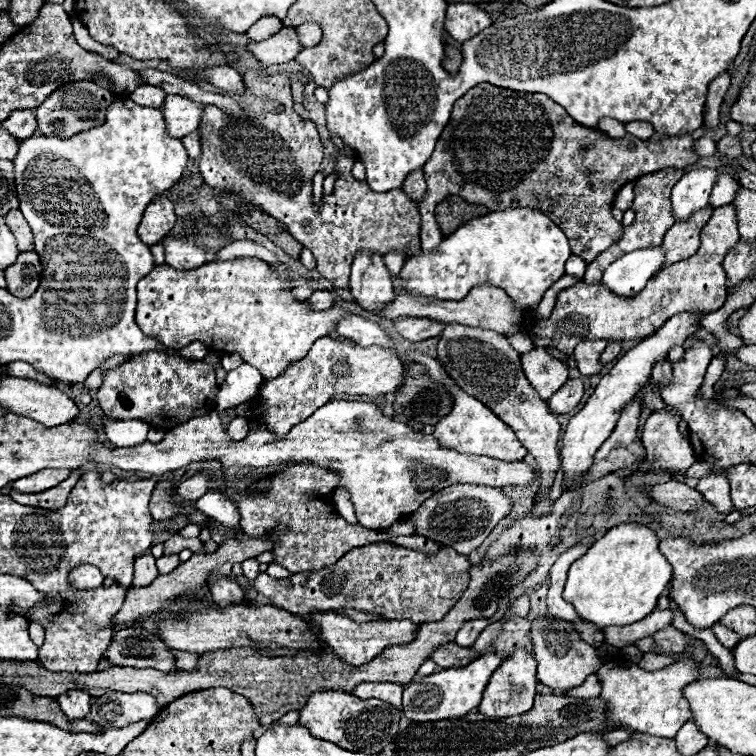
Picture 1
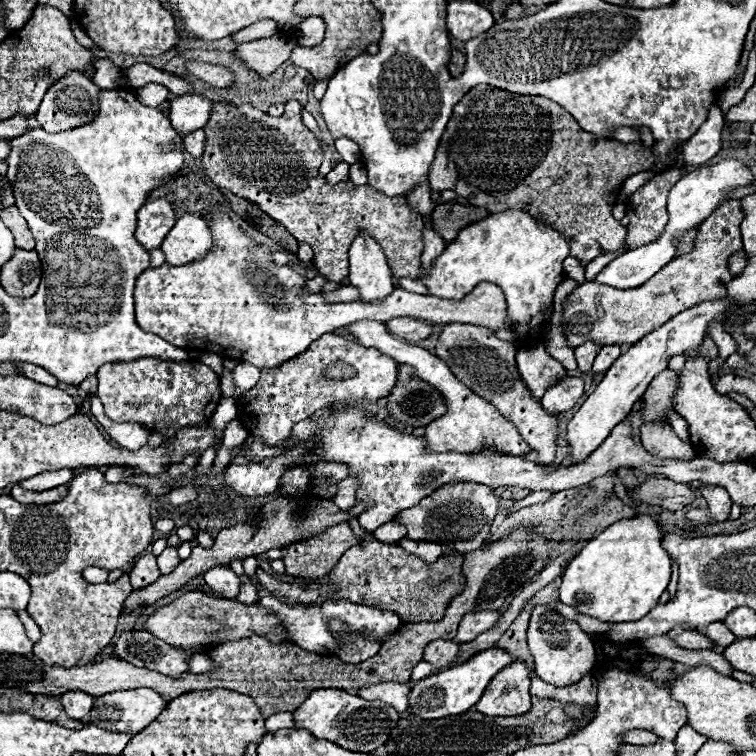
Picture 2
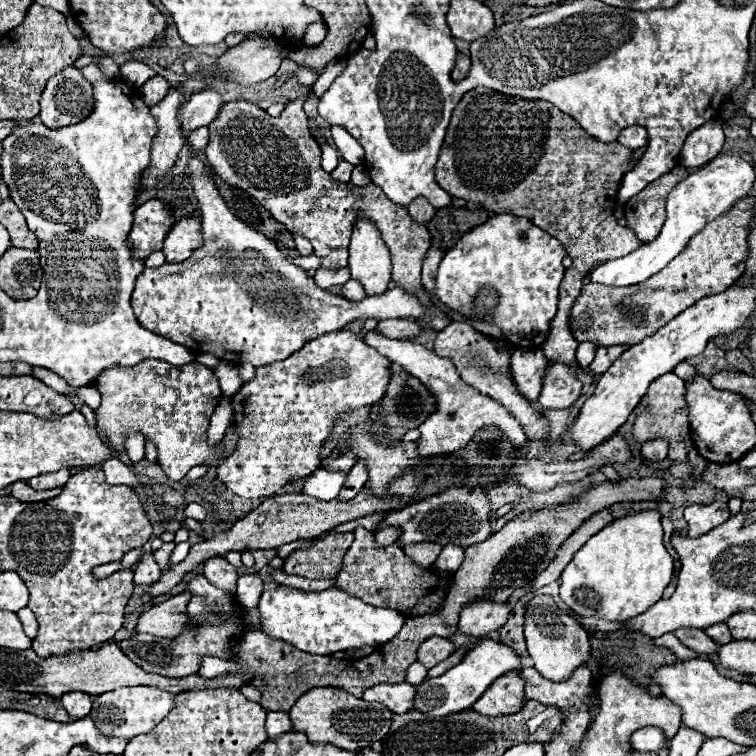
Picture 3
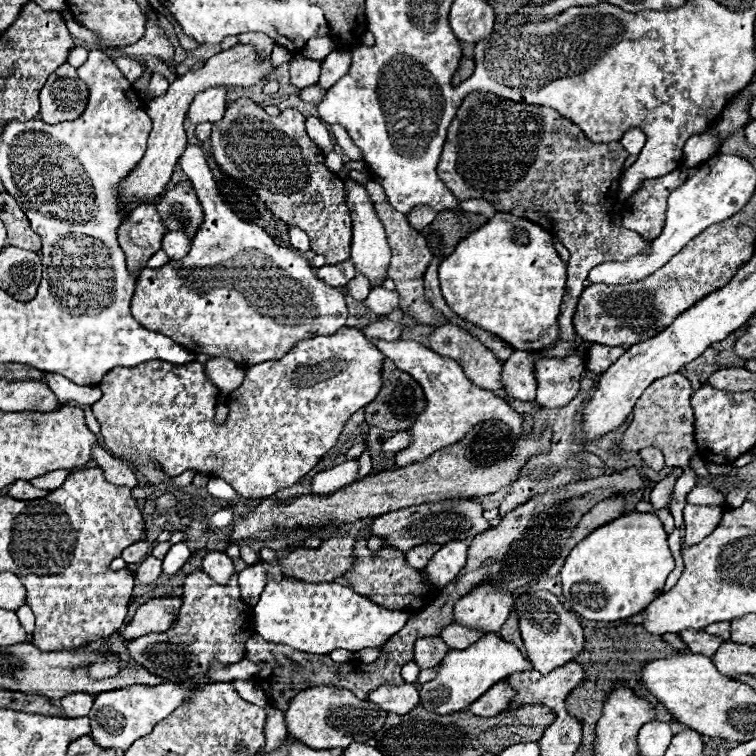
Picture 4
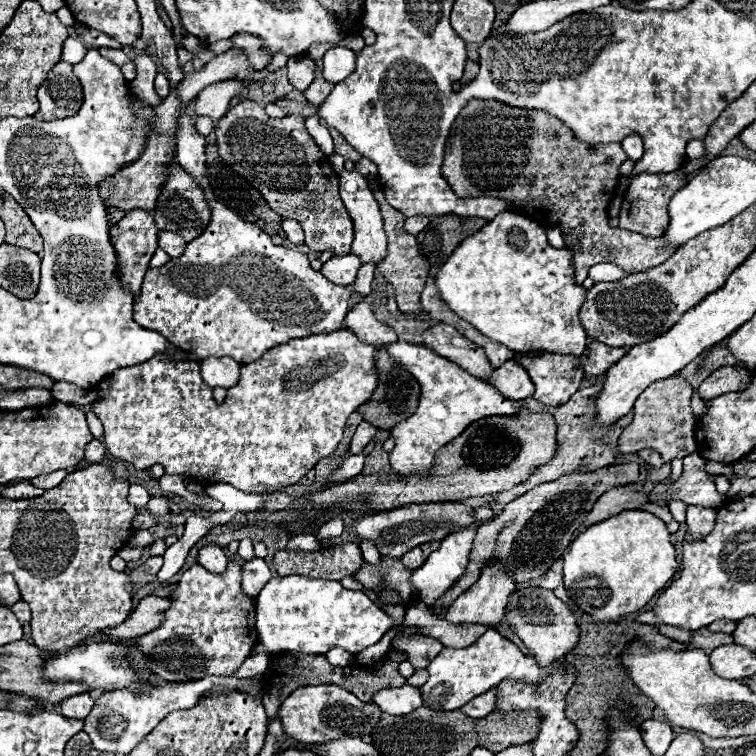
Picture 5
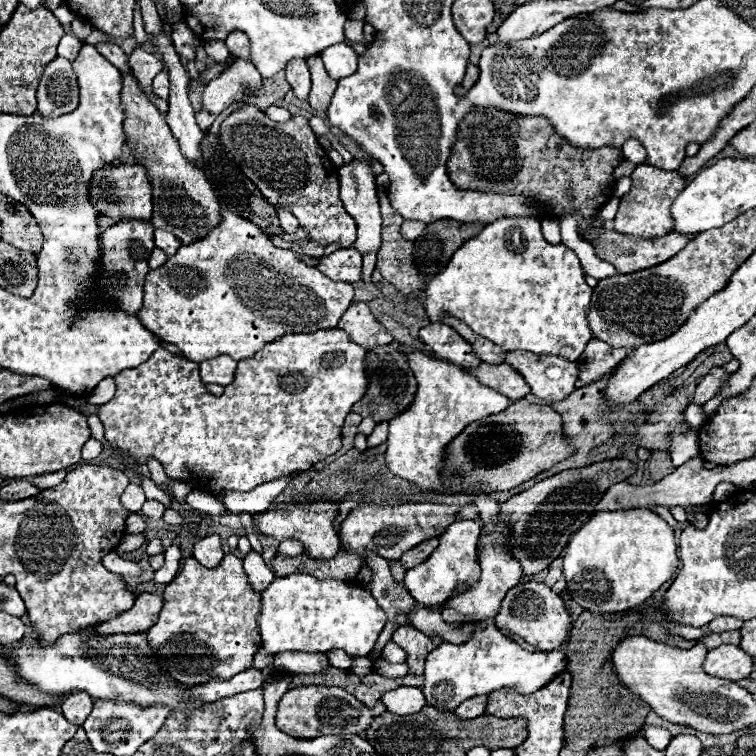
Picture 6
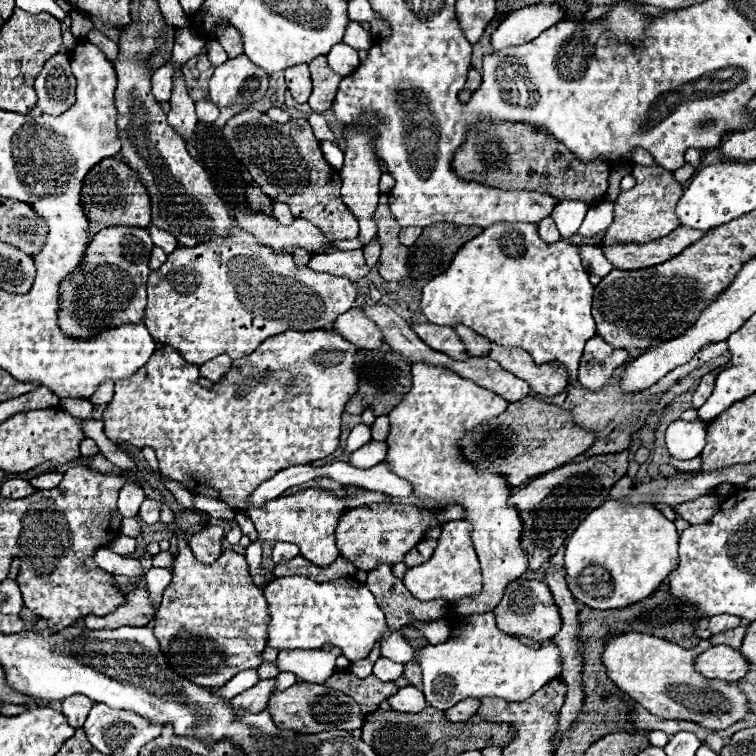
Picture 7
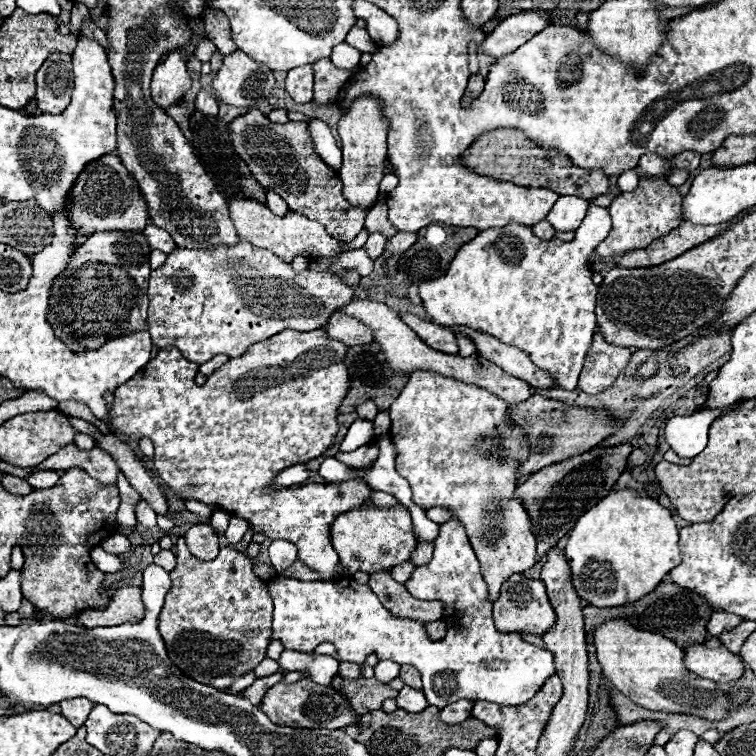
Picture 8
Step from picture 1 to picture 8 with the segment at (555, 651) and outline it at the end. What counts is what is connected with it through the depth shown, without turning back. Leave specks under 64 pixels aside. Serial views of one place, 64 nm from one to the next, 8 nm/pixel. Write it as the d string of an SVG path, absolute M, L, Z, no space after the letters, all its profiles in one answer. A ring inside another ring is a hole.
M522 574L510 576L502 584L500 598L494 602L494 622L500 632L520 632L520 634L536 634L544 636L544 632L552 630L556 624L556 612L546 594L546 586L540 580L524 578Z

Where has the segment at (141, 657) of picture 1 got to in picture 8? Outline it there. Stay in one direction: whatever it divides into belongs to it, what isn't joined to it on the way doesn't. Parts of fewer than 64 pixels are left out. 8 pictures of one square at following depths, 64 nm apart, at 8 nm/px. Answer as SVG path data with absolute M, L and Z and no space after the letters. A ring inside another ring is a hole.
M182 534L178 536L178 544L176 544L176 568L170 572L170 578L172 578L172 588L168 590L166 594L166 600L164 600L164 608L160 612L160 622L158 622L158 628L160 628L160 634L164 636L164 644L168 648L168 656L170 660L176 664L176 668L180 668L184 672L184 676L200 682L200 684L208 684L208 686L214 686L214 688L220 688L220 690L226 690L236 676L242 676L250 670L256 668L256 664L260 664L260 660L266 658L266 648L270 644L270 638L272 638L272 600L268 596L268 584L264 580L260 580L254 572L252 572L252 560L248 556L244 556L242 552L234 550L234 548L222 548L220 554L210 560L210 562L202 562L198 560L196 556L190 554L190 550L186 548L184 540L182 540Z

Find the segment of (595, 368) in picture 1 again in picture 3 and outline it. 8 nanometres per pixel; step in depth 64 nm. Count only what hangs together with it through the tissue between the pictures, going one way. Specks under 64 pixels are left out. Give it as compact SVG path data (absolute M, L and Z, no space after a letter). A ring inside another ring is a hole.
M582 342L580 346L578 346L578 350L576 350L576 360L578 360L578 364L580 364L580 368L588 368L588 364L592 364L592 360L594 360L594 354L596 354L596 344L592 344L592 342Z

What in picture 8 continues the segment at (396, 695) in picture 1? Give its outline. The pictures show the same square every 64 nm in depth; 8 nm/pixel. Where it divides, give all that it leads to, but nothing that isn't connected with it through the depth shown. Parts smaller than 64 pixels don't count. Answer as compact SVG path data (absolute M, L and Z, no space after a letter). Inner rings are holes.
M404 686L394 700L396 700L398 708L404 708L408 712L420 712L420 710L428 708L428 702L426 702L424 694L416 688L410 688L410 686Z

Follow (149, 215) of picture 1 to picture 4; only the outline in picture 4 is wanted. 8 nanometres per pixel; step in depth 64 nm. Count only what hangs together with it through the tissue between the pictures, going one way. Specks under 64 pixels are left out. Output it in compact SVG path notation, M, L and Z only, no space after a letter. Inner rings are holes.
M140 204L128 216L128 222L120 226L120 248L126 254L128 268L138 276L152 254L160 250L160 240L168 232L156 204Z

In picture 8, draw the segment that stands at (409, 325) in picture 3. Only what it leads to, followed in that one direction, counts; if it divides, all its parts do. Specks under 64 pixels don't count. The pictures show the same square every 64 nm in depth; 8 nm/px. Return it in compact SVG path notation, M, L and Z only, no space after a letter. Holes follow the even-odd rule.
M344 312L332 314L332 318L326 324L326 332L328 332L328 336L332 336L332 340L340 340L346 346L374 342L374 332L364 322L356 320L354 316L348 316Z

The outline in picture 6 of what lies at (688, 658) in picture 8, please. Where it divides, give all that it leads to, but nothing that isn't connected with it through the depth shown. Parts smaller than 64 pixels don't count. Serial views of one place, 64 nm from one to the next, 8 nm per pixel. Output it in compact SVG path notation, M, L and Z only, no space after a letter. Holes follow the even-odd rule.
M722 644L708 652L704 660L704 670L710 676L724 680L742 680L748 678L754 670L754 658L748 656L734 644Z

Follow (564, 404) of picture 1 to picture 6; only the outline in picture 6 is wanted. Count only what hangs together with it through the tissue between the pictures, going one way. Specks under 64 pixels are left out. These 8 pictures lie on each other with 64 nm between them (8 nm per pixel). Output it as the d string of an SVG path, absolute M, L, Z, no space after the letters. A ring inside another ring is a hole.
M524 350L508 352L504 362L514 366L528 380L536 398L550 404L576 390L578 362L570 362L560 356L536 356Z

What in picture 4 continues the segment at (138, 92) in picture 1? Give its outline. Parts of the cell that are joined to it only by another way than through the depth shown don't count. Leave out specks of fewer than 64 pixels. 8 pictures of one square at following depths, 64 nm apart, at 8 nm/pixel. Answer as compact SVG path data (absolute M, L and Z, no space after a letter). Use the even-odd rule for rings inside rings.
M152 76L152 78L150 78L150 84L148 84L148 88L146 88L146 94L152 96L152 98L158 98L158 96L164 96L166 90L168 90L166 78L162 78L162 76Z

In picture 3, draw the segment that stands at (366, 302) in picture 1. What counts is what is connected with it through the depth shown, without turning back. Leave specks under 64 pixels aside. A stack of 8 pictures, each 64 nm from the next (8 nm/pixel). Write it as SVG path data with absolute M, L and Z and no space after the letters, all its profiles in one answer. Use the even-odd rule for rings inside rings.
M358 220L354 226L348 268L352 280L362 284L366 296L376 296L388 290L390 254L376 226L368 220Z

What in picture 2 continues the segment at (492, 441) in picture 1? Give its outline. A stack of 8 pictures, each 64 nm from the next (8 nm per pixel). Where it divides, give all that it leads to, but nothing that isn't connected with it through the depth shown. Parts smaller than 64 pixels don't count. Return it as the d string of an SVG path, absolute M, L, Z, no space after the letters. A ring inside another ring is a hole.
M358 320L352 322L344 328L346 334L354 336L358 344L362 346L372 346L378 348L380 352L384 352L386 356L392 356L396 362L400 364L410 364L414 366L418 378L426 380L428 384L436 386L440 392L444 392L444 400L448 404L448 410L444 416L440 416L438 420L430 422L426 426L426 440L428 440L428 448L432 452L448 452L448 450L456 450L462 454L470 454L470 452L502 452L504 456L524 456L530 452L528 444L520 438L518 430L514 424L510 424L504 416L500 416L500 412L488 404L486 400L482 400L480 396L476 396L474 392L470 392L464 384L460 384L450 368L446 366L444 360L440 360L438 356L430 354L428 350L414 346L414 344L404 344L400 340L396 340L382 322L376 320Z

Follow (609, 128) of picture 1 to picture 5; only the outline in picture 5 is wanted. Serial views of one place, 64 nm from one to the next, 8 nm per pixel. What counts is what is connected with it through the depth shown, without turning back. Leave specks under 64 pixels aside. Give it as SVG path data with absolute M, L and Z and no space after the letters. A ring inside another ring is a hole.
M630 134L630 136L626 136L622 142L622 148L624 148L624 152L628 154L628 158L630 160L640 160L642 158L642 154L644 154L644 148L642 148L642 138L640 138L640 134Z

